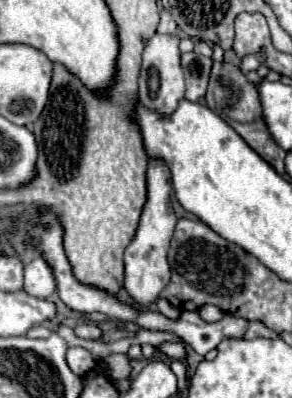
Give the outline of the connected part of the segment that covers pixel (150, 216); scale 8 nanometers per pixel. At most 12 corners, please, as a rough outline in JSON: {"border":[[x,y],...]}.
{"border":[[147,161],[147,201],[125,249],[125,289],[149,307],[169,283],[171,171]]}

